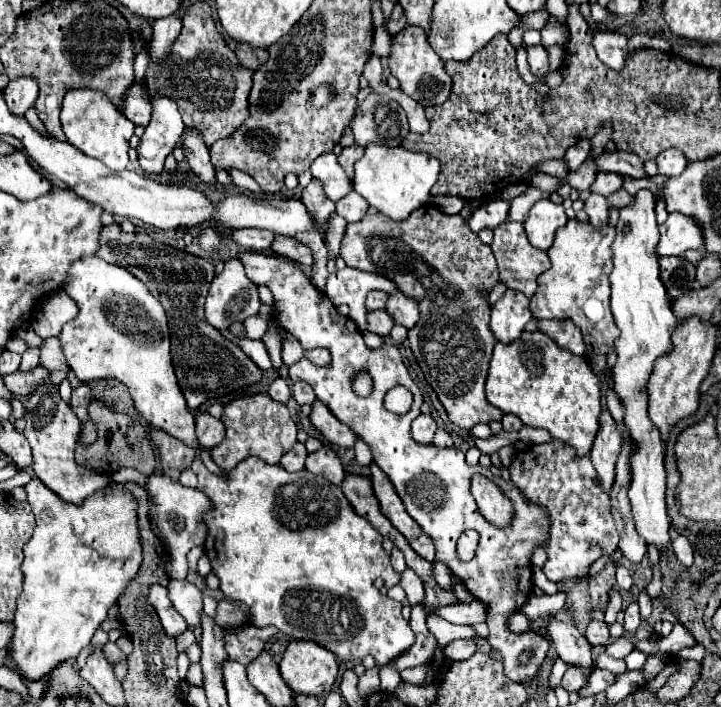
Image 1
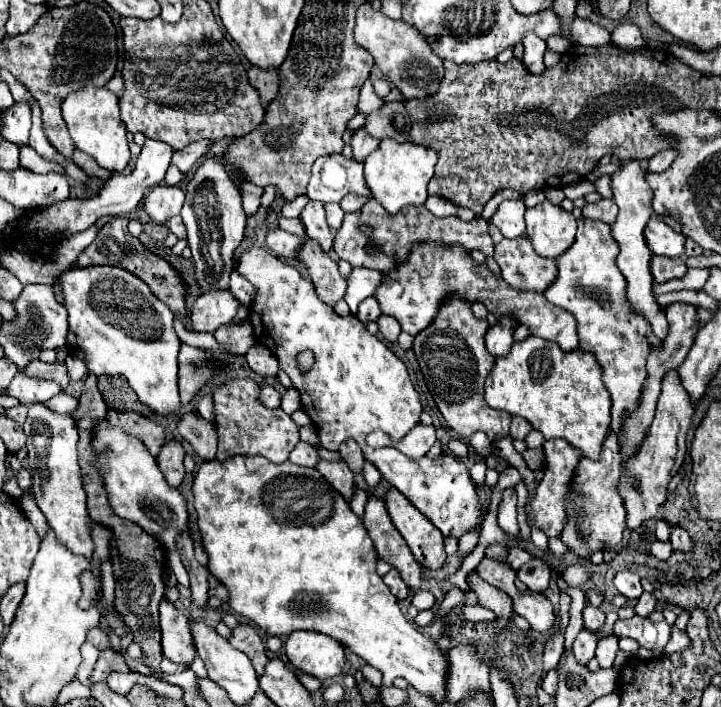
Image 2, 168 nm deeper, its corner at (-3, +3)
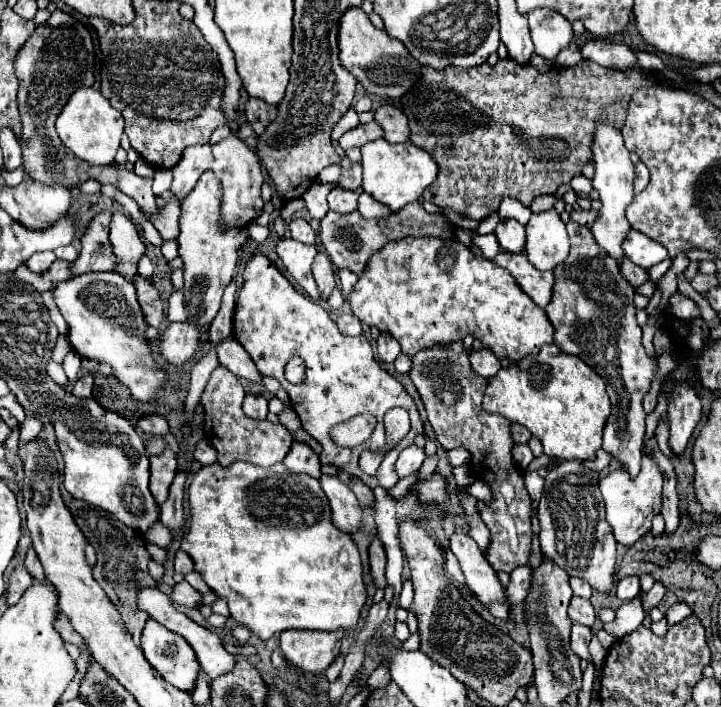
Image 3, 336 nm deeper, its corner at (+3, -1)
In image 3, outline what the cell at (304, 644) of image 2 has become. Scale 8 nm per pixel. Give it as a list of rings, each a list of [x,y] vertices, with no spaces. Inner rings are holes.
[[[283,630],[281,650],[283,656],[299,670],[319,674],[339,656],[343,630],[321,632],[321,630]]]

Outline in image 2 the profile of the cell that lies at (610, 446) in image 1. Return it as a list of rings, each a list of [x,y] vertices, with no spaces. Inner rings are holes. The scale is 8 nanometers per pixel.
[[[607,434],[603,448],[601,448],[601,458],[597,462],[591,460],[581,460],[577,466],[575,474],[575,486],[579,486],[579,494],[575,494],[569,500],[567,514],[569,514],[569,524],[563,530],[563,544],[569,548],[569,552],[577,558],[585,558],[589,554],[595,554],[599,550],[609,550],[615,548],[621,542],[621,534],[625,530],[625,510],[623,510],[623,500],[619,494],[615,494],[615,482],[621,478],[621,454],[619,454],[619,436],[617,434]]]

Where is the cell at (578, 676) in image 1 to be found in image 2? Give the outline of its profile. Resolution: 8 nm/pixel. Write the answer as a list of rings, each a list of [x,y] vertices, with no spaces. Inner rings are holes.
[[[581,630],[573,642],[573,654],[575,654],[575,660],[581,664],[581,666],[587,666],[591,658],[595,658],[595,646],[597,646],[597,638],[593,632],[589,630]]]

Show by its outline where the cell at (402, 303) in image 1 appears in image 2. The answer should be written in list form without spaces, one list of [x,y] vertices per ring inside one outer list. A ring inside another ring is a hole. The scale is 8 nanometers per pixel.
[[[441,242],[415,244],[411,250],[411,258],[399,264],[399,270],[393,270],[387,276],[383,276],[381,286],[375,290],[375,298],[381,304],[381,312],[397,318],[401,328],[411,336],[415,336],[419,330],[431,324],[441,306],[441,300],[451,294],[459,294],[469,302],[477,300],[483,302],[487,310],[491,310],[497,318],[503,314],[513,314],[521,324],[527,324],[531,328],[533,336],[557,342],[563,352],[579,348],[577,322],[569,312],[547,302],[545,296],[539,292],[513,290],[511,286],[507,286],[505,280],[495,278],[485,264],[483,266],[475,264],[469,252],[463,250],[459,244],[451,246],[445,246]]]

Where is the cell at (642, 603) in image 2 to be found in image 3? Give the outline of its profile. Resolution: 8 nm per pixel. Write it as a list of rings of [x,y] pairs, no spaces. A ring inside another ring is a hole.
[[[655,582],[655,586],[653,586],[649,592],[643,594],[643,606],[645,606],[645,612],[649,612],[651,606],[657,606],[657,604],[663,600],[665,592],[667,592],[667,588],[665,588],[661,582]]]

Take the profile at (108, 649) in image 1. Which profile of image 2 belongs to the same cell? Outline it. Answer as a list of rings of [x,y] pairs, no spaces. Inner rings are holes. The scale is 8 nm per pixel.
[[[97,628],[91,630],[91,632],[87,634],[87,642],[91,642],[93,646],[97,646],[99,650],[107,650],[107,648],[111,648],[107,634],[105,634],[103,630],[97,630]]]

